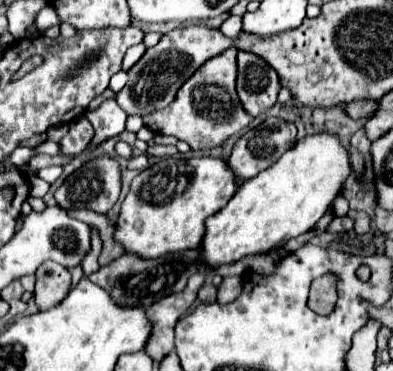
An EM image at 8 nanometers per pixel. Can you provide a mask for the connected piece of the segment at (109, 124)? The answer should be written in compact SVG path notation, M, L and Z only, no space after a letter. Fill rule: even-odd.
M109 99L105 103L101 103L99 109L95 111L87 111L87 119L91 121L93 129L95 129L95 137L91 139L91 143L87 145L87 149L95 149L99 143L119 135L125 131L125 111L115 103L115 99Z

